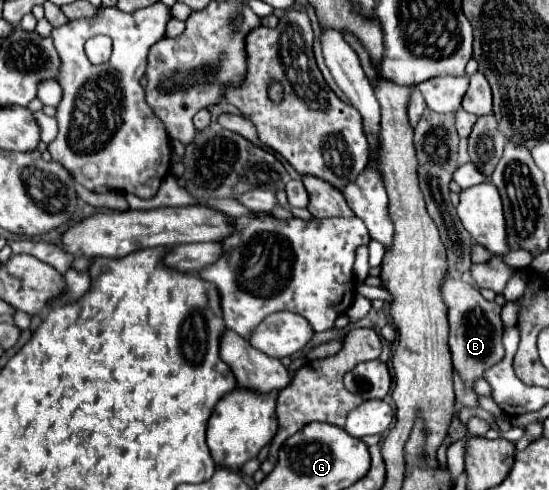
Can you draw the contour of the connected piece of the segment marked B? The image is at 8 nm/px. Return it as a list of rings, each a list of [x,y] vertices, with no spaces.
[[[445,276],[441,282],[441,298],[447,306],[449,350],[453,356],[453,366],[471,388],[471,382],[475,378],[481,378],[483,372],[491,368],[491,364],[497,364],[503,358],[503,324],[499,318],[501,306],[497,306],[495,302],[487,302],[475,286],[451,276]]]

